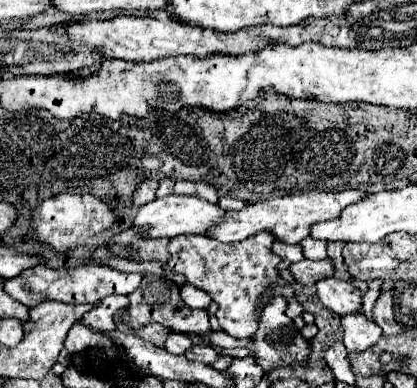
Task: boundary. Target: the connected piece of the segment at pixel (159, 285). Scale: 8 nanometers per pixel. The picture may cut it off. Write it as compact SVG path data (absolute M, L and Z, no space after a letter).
M143 273L143 283L135 293L129 293L129 301L131 301L129 313L127 313L129 325L161 323L161 325L173 329L175 333L197 333L197 335L207 335L213 331L207 309L191 309L191 307L183 305L183 299L179 297L179 287L157 275Z

